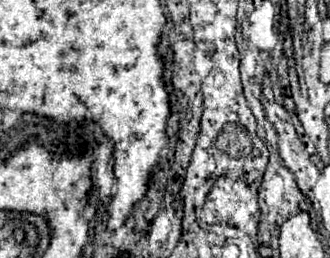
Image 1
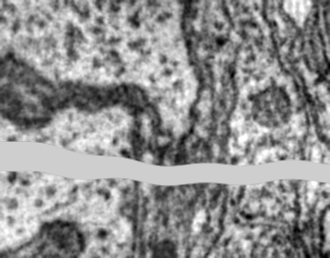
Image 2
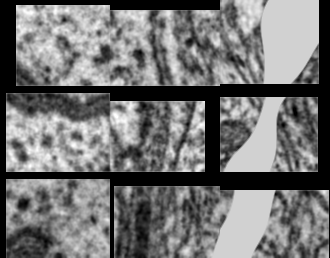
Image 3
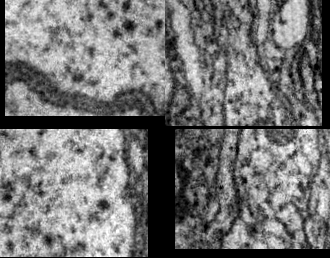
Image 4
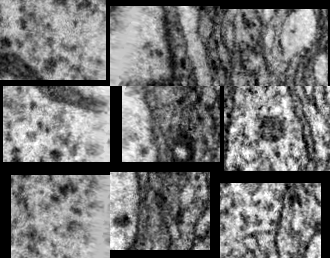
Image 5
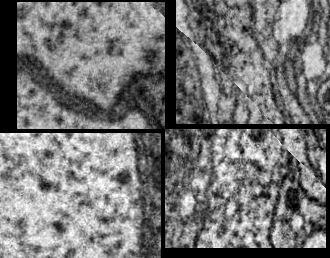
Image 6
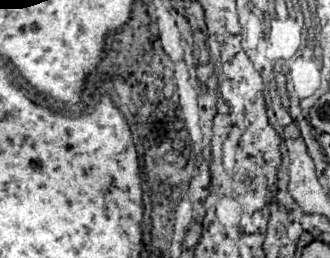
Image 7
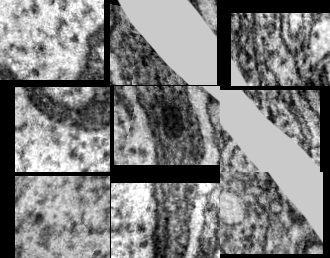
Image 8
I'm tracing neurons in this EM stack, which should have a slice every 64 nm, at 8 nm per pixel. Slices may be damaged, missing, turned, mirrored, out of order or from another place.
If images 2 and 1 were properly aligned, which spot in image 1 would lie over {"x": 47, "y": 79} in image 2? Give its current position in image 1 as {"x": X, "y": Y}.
{"x": 10, "y": 102}

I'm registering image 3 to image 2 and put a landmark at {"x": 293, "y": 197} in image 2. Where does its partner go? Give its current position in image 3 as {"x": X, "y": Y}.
{"x": 289, "y": 228}

